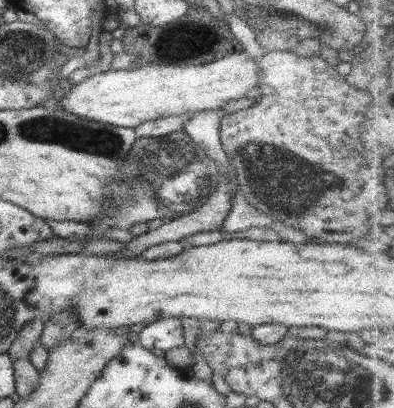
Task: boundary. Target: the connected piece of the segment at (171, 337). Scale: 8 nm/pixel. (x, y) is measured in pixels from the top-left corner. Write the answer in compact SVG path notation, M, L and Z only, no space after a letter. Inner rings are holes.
M169 317L147 323L138 333L137 340L147 350L174 349L183 345L182 326L179 318Z

